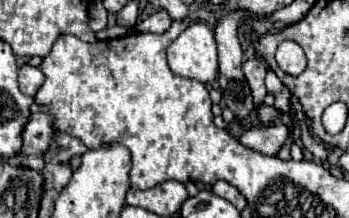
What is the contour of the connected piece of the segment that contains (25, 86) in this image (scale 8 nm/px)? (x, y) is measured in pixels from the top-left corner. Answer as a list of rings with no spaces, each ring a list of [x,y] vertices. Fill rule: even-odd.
[[[22,65],[20,73],[18,73],[18,83],[20,83],[20,91],[28,97],[34,97],[38,93],[38,89],[44,83],[44,75],[38,67],[30,67],[30,65]]]

